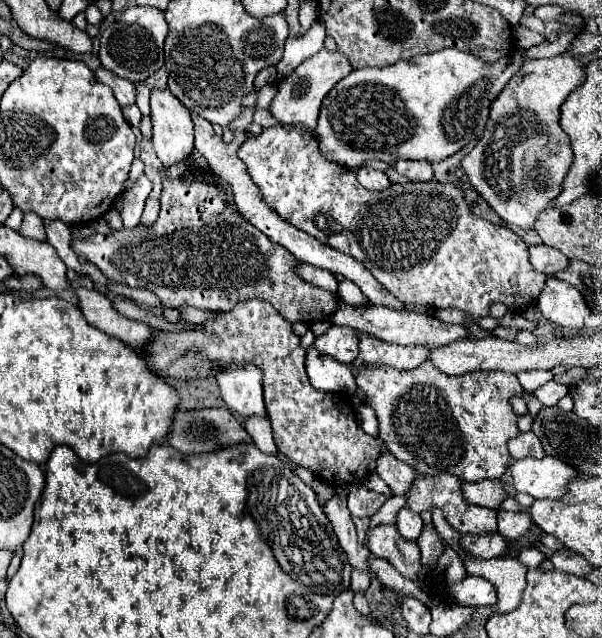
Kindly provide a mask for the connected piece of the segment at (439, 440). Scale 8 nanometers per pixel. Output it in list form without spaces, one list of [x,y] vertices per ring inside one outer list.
[[[428,361],[422,363],[422,367],[416,367],[414,371],[398,371],[394,367],[386,367],[386,365],[356,365],[352,363],[352,373],[356,377],[356,385],[358,389],[364,393],[364,403],[370,405],[374,411],[376,411],[376,417],[378,417],[378,425],[380,425],[380,439],[382,443],[386,445],[386,449],[400,461],[404,461],[406,465],[410,465],[412,469],[416,469],[420,475],[438,475],[438,473],[452,473],[456,477],[460,477],[462,481],[482,481],[482,479],[500,479],[504,475],[504,471],[508,469],[508,465],[512,463],[512,457],[508,453],[508,441],[512,437],[516,437],[520,431],[516,427],[516,419],[518,415],[512,411],[512,405],[510,405],[510,399],[514,395],[518,397],[536,397],[540,403],[545,407],[555,406],[566,393],[568,393],[568,387],[562,385],[562,383],[556,383],[556,381],[548,381],[546,385],[538,387],[536,391],[532,393],[526,393],[522,389],[522,385],[518,383],[516,375],[514,373],[504,373],[504,371],[474,371],[474,373],[466,373],[466,375],[442,375],[442,371],[438,371],[434,365],[430,365]]]

